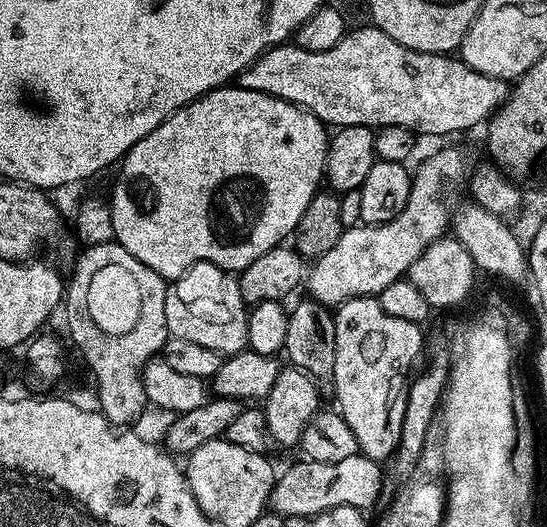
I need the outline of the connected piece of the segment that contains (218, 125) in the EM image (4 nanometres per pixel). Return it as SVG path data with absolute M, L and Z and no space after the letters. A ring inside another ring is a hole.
M238 86L215 88L203 96L198 96L196 100L189 102L181 110L177 110L169 119L161 122L161 126L157 126L157 130L153 130L148 136L141 138L141 142L137 142L131 147L127 155L123 157L117 168L119 177L115 180L115 189L111 192L111 198L109 197L113 230L115 231L114 243L129 250L129 254L133 254L133 258L137 258L137 262L145 262L145 266L149 266L149 270L153 270L168 282L178 280L197 262L216 264L219 268L226 268L232 274L238 274L253 262L257 262L257 258L261 258L261 254L280 247L286 241L283 239L287 235L288 239L294 233L298 220L324 183L328 143L329 132L323 121L318 120L312 112L307 112L298 104L290 104L289 101L276 96Z

